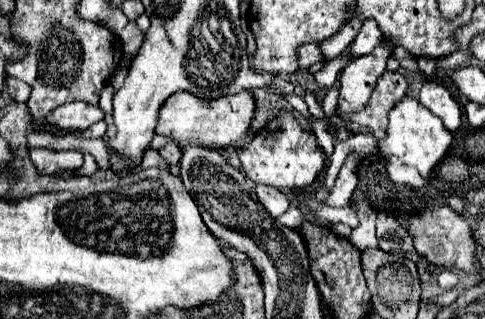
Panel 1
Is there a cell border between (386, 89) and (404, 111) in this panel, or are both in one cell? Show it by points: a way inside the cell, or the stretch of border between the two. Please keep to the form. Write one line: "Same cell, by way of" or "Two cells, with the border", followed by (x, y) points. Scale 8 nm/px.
Two cells, with the border (378, 141), (384, 140), (386, 138), (389, 112), (392, 112), (392, 109), (399, 102), (402, 102), (403, 98), (405, 98), (405, 96), (407, 95)

